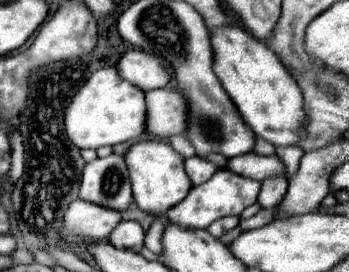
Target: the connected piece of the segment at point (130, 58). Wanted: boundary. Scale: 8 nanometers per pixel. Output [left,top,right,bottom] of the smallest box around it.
[116,50,168,92]

